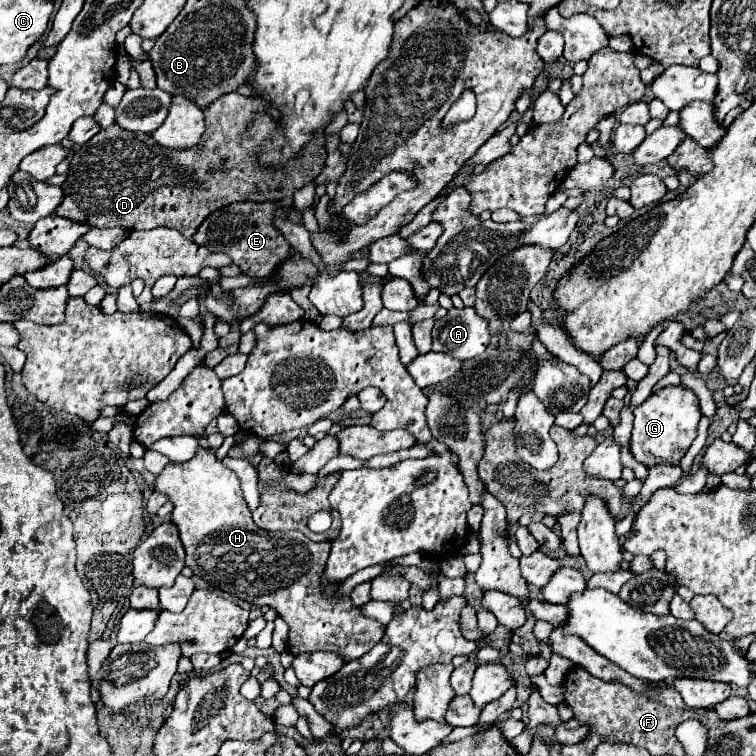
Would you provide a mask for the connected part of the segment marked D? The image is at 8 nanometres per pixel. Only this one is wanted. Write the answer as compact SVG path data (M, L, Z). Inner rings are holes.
M240 93L220 95L216 101L204 107L204 123L206 133L202 141L188 149L170 149L156 143L146 133L130 133L120 129L118 125L110 125L108 129L96 133L84 145L74 145L72 161L68 169L68 177L62 185L64 199L56 209L56 215L66 217L70 221L90 225L90 227L122 227L126 231L142 231L156 227L178 229L186 239L192 239L198 225L212 211L230 205L234 201L280 201L292 197L298 189L308 185L314 177L318 177L324 169L326 161L326 145L324 133L304 149L304 157L300 161L290 161L288 169L280 169L280 173L264 173L260 165L256 165L256 157L248 157L244 149L240 149L240 129L248 125L254 111L264 109L260 99L244 97Z

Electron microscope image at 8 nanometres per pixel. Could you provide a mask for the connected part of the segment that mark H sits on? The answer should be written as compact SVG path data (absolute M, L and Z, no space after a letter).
M198 447L196 455L184 463L168 463L164 471L154 481L154 491L164 493L174 505L172 523L178 527L180 541L186 549L186 565L194 571L196 577L208 581L216 589L244 599L256 607L270 605L278 615L288 623L288 651L312 653L312 651L332 651L338 653L346 663L366 655L376 643L382 641L386 625L376 619L368 619L360 613L358 607L344 599L326 597L320 593L320 577L328 559L328 541L312 541L300 531L264 531L254 525L252 513L242 497L240 479L234 471L222 465L210 449Z

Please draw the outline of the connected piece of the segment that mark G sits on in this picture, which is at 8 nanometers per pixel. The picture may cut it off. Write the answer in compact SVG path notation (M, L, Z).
M672 385L652 393L638 409L634 409L634 431L630 439L630 451L634 459L644 463L646 467L658 463L678 465L696 437L700 417L700 403L692 389L684 385Z

